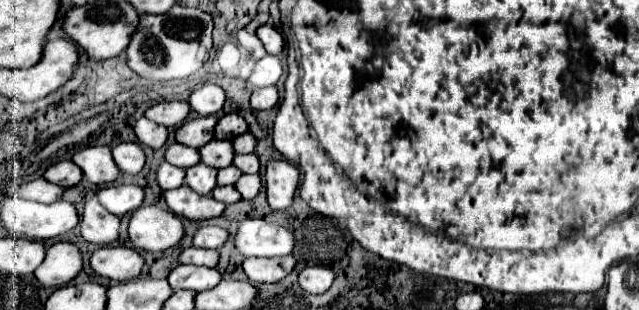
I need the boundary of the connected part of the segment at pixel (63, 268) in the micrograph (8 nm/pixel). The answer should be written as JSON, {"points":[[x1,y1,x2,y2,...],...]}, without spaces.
{"points":[[58,241,46,249,44,263,34,271,34,277,44,287,62,287,82,271,82,255,70,241]]}

